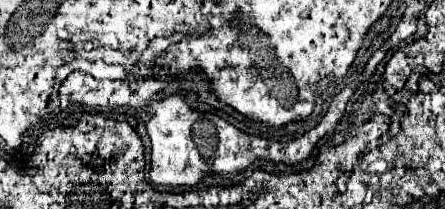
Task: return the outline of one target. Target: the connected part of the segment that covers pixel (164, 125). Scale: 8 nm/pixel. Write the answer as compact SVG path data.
M174 92L164 100L152 100L152 114L146 122L148 136L152 140L152 156L150 156L150 180L156 184L172 184L172 186L192 186L202 182L206 172L212 174L234 174L238 170L248 168L256 158L270 158L272 162L296 164L310 156L314 144L324 134L320 126L304 132L298 138L292 138L284 144L278 140L272 144L266 138L250 136L230 122L222 120L216 114L198 114L186 102L184 92Z

